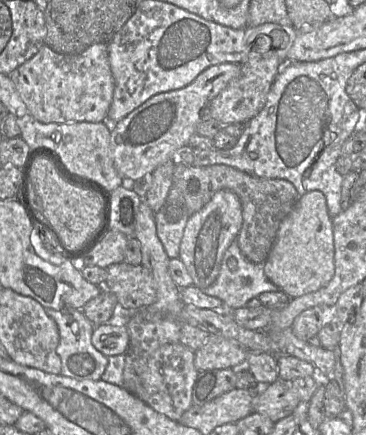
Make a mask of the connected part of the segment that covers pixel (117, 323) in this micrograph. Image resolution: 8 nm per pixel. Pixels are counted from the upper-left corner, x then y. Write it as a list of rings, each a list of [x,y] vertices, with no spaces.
[[[115,315],[108,323],[96,326],[91,341],[106,357],[125,354],[129,346],[127,318]]]

